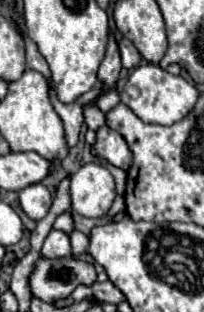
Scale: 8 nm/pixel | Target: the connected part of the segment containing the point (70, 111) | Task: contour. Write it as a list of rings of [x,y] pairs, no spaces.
[[[54,88],[50,90],[50,100],[52,100],[52,106],[54,106],[56,114],[62,118],[68,148],[74,148],[74,146],[78,144],[80,126],[82,126],[82,122],[84,122],[82,106],[80,106],[80,104],[62,104],[62,102],[54,96]]]

